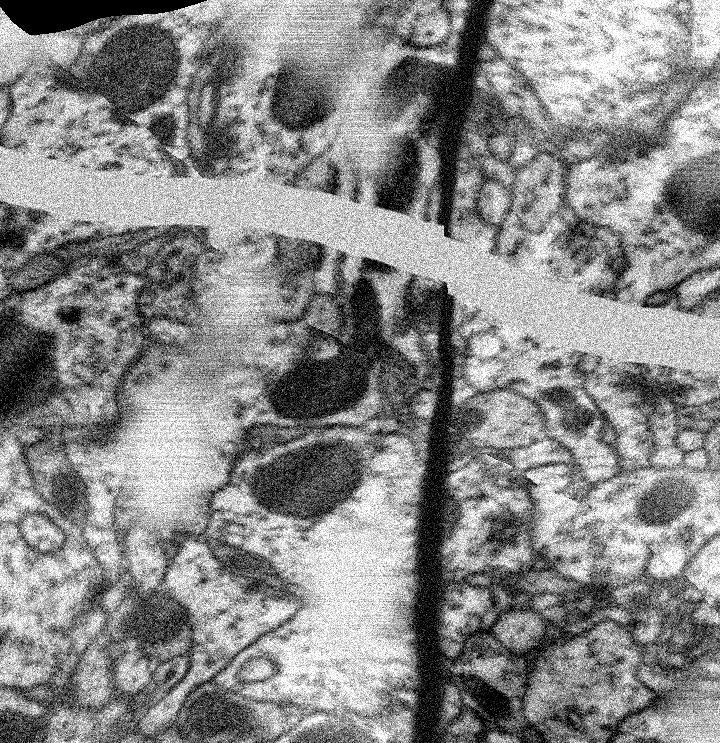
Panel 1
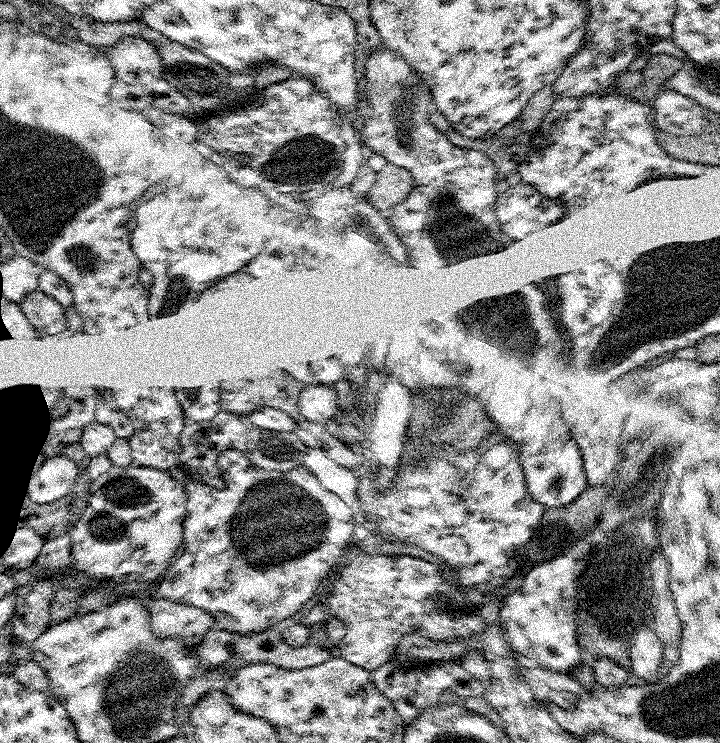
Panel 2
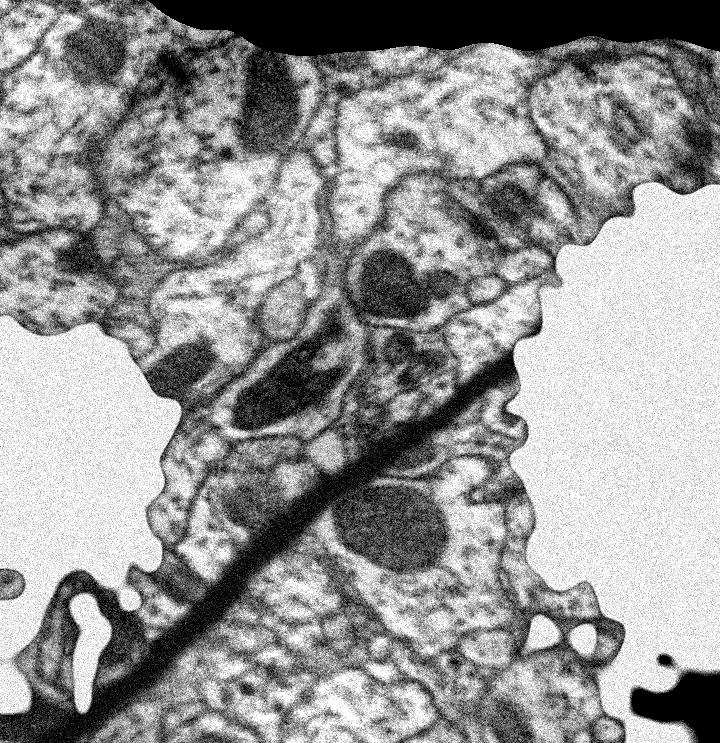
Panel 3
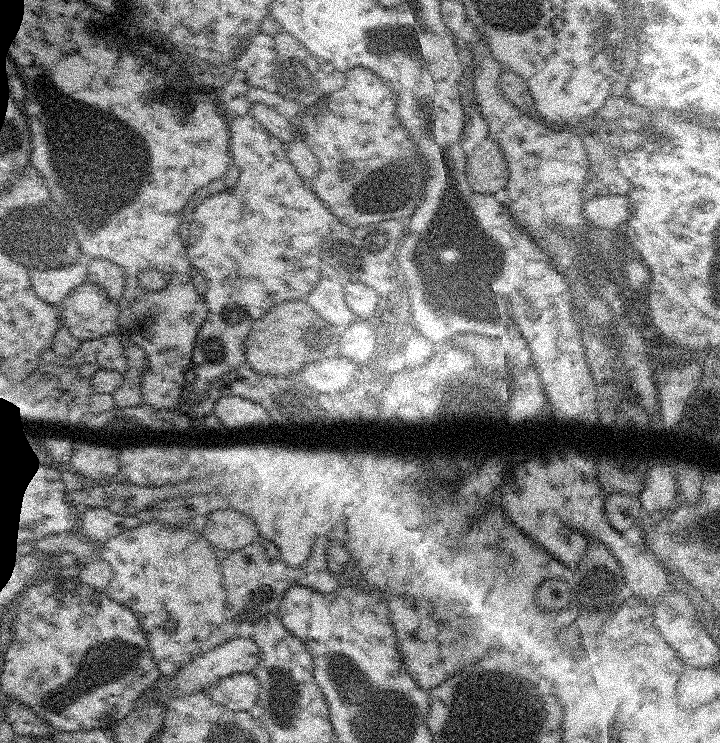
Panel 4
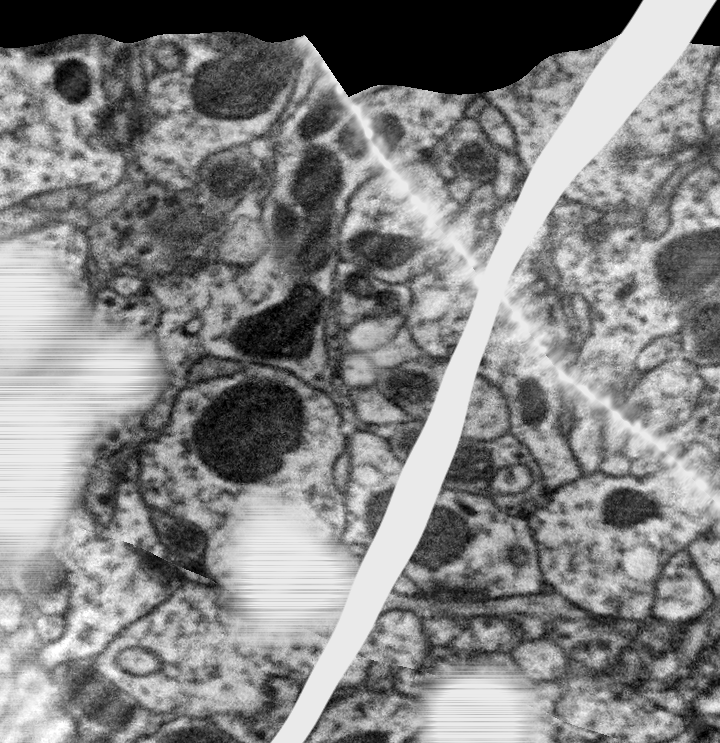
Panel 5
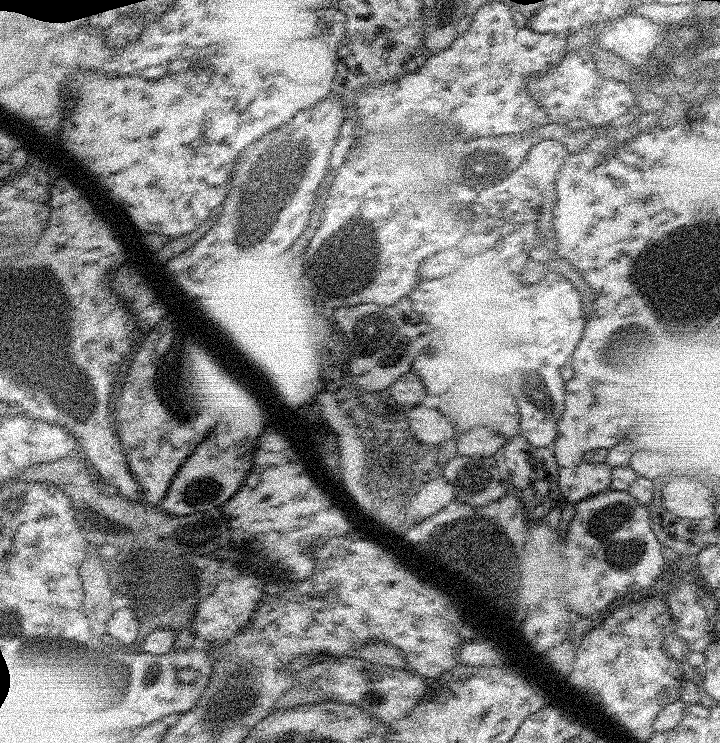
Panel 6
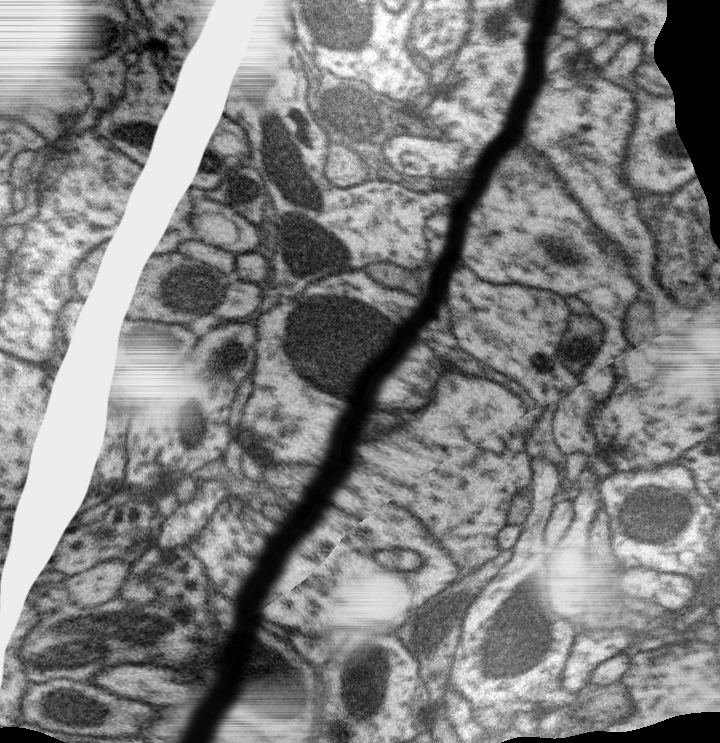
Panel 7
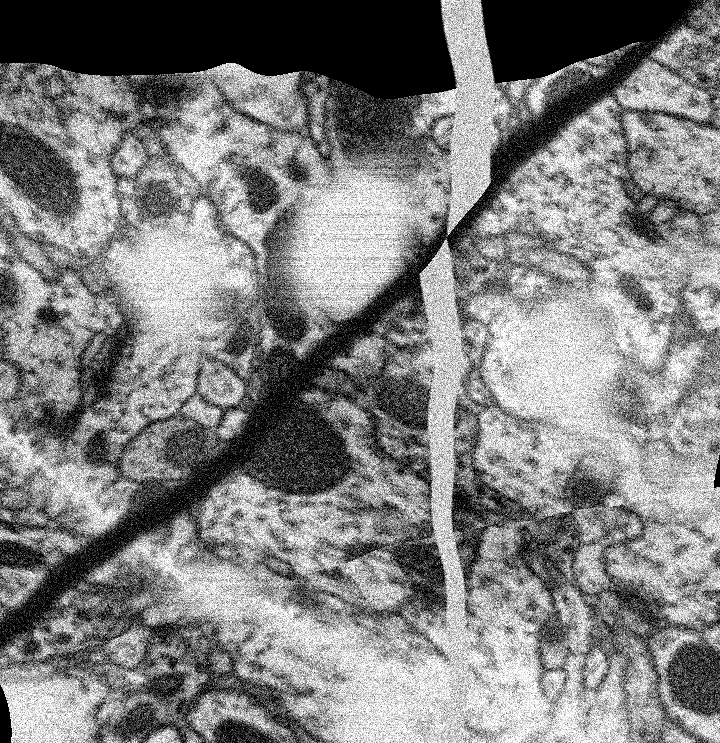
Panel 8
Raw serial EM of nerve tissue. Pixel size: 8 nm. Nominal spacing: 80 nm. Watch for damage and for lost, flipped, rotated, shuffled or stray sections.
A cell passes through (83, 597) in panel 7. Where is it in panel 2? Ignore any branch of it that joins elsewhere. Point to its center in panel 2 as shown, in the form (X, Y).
(172, 619)

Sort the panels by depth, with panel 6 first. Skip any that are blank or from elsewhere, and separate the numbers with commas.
6, 2, 3, 4, 1, 5, 8, 7

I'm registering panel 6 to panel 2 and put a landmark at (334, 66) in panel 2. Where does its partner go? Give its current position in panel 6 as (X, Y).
(365, 132)

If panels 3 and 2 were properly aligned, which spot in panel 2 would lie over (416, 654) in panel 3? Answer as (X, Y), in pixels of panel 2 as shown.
(256, 639)

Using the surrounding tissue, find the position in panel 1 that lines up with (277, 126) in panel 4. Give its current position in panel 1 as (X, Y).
(508, 168)

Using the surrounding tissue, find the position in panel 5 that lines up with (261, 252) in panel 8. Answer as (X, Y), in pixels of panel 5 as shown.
(346, 201)

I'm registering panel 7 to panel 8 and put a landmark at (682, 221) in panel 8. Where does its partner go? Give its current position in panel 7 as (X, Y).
(630, 58)

